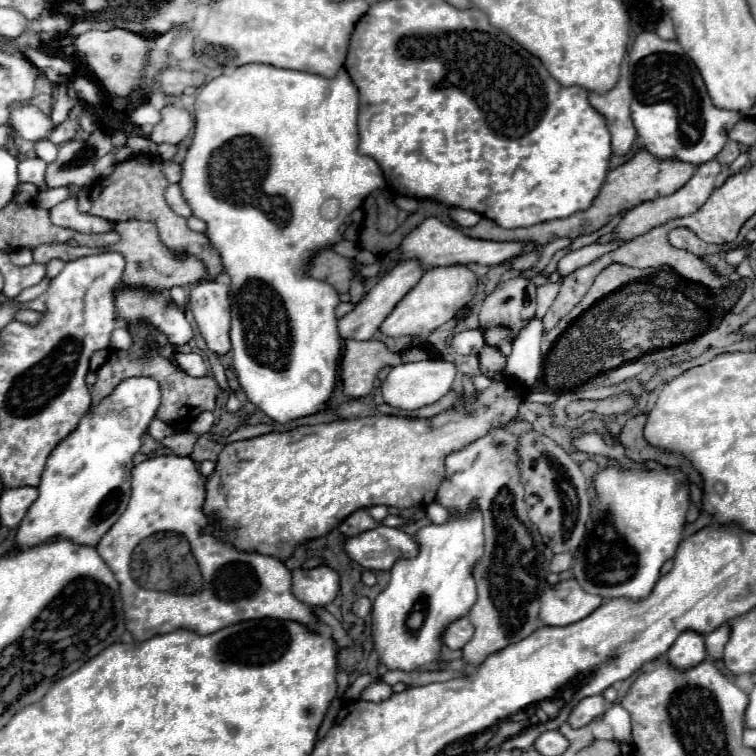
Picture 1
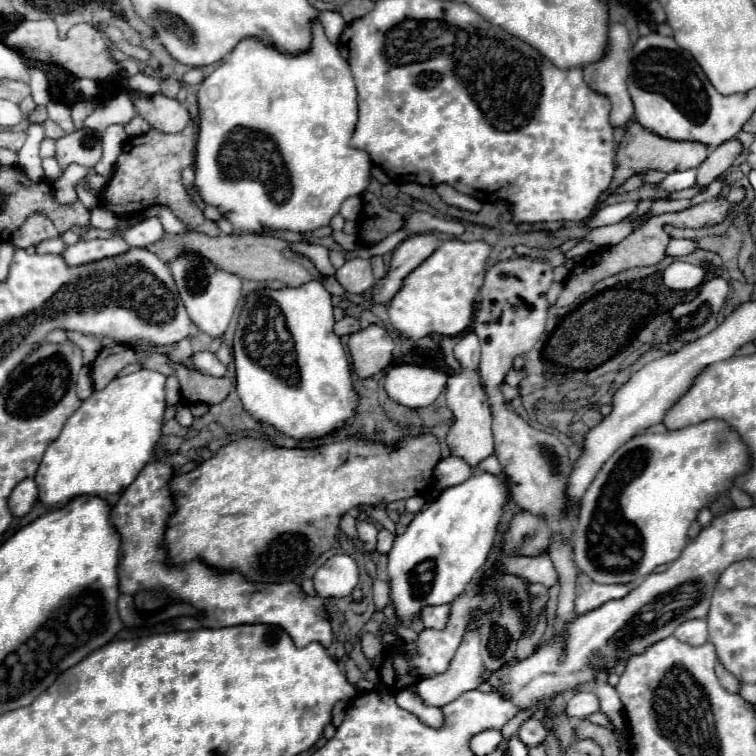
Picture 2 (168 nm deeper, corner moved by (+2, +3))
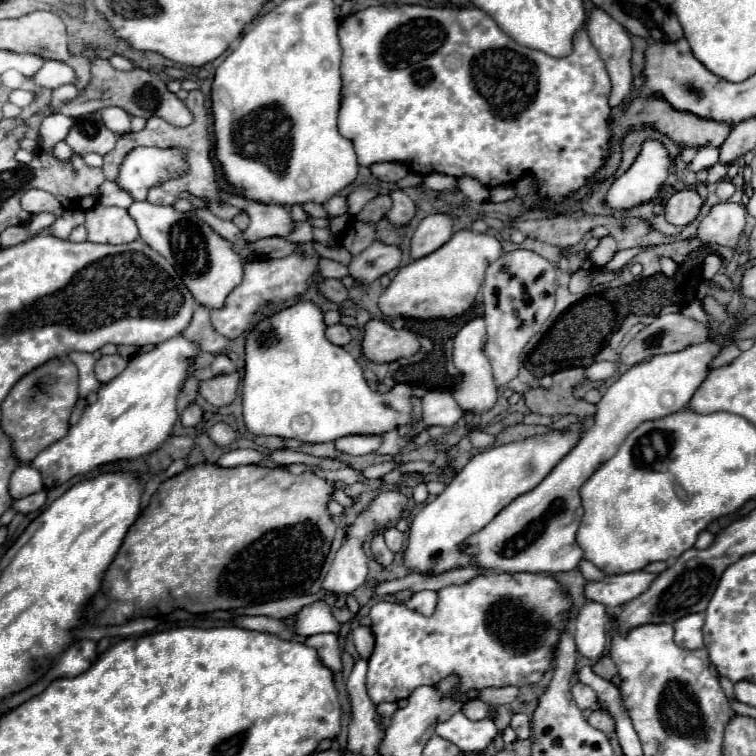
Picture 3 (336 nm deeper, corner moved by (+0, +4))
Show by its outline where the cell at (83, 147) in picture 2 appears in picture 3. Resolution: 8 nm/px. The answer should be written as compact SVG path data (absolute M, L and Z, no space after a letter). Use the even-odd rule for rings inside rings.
M87 114L87 116L79 116L75 118L75 124L71 126L65 142L71 146L73 152L85 156L89 152L97 152L97 154L107 154L115 148L117 142L117 134L111 132L101 116L95 114Z

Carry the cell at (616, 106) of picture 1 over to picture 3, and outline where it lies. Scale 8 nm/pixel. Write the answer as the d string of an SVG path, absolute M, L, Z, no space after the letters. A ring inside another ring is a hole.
M593 8L587 34L603 58L611 78L609 106L619 106L631 90L631 38L629 32L603 8Z

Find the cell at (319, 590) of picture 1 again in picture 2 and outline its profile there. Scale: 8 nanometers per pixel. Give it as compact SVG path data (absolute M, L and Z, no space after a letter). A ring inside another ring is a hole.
M333 555L313 575L313 587L319 597L345 597L359 581L357 563L349 555Z

